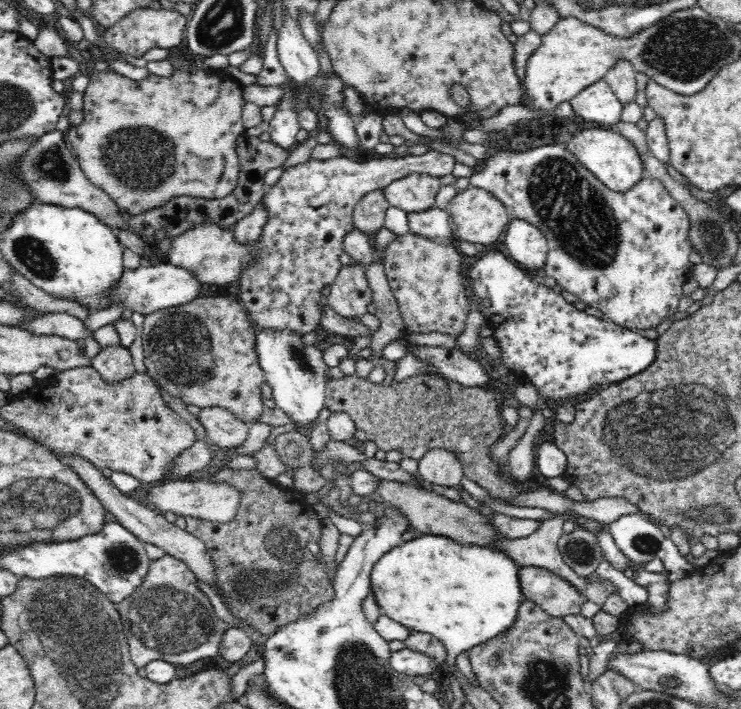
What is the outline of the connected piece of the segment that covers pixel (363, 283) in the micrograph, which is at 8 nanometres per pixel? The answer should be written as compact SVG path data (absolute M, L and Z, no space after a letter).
M354 260L349 265L341 266L336 280L329 286L330 294L326 300L328 306L332 308L336 314L351 319L366 314L366 308L368 308L368 304L372 302L372 289L370 289L368 279L366 279L366 270L366 266Z

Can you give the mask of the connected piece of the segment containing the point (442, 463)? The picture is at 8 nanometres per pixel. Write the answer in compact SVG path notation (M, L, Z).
M429 450L418 461L417 474L427 484L456 488L464 478L464 470L460 465L460 460L449 450Z

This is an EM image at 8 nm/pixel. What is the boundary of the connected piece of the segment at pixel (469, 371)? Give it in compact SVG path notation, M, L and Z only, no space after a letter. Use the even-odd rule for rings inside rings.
M408 343L408 353L413 350L412 345L418 346L415 350L415 355L418 358L433 364L433 368L436 368L449 380L470 388L488 386L490 380L492 380L479 361L471 359L468 355L462 353L458 347L446 349Z

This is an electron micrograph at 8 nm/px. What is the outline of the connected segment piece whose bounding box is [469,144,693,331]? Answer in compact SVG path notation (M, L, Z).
M553 144L534 147L527 151L497 149L494 154L489 153L486 160L479 163L477 169L469 177L469 186L490 191L490 194L493 194L506 207L511 219L520 218L536 226L542 234L546 234L545 237L549 246L547 261L544 266L546 276L554 278L557 282L557 289L566 296L580 300L590 308L598 308L602 312L602 320L613 322L630 330L648 330L648 328L655 328L667 317L678 312L678 302L684 294L682 288L684 288L684 282L689 279L693 267L693 264L688 261L688 256L690 256L692 250L687 239L690 230L689 216L682 206L670 196L669 191L666 190L660 180L644 176L636 186L632 186L626 192L610 190L577 160L575 154L572 154L568 149L564 149L562 145L556 146L556 144Z

